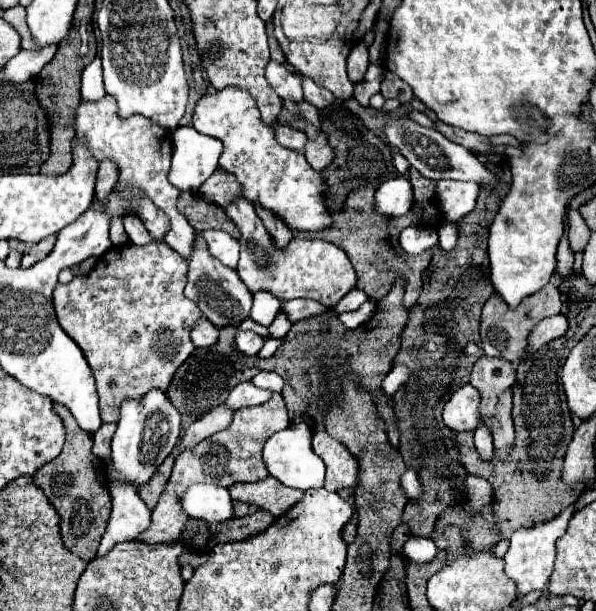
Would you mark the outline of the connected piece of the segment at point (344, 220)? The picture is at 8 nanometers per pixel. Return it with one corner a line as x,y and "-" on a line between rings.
361,187
361,189
355,189
353,195
349,195
349,199
345,203
345,211
333,213
333,227
331,229
317,231
317,233
311,233
307,237
319,237
323,241
329,241
329,243
341,247
347,253
347,257
349,257
349,261
351,261
351,265
359,277
357,289
365,291
371,299
379,301
385,293
389,293
395,279
399,275
405,275
407,277
407,289
405,289
403,305
405,305
405,309
411,309
419,297
421,273
429,266
431,252
427,250
415,256
407,255
401,249
401,245
397,243
397,237
405,227
417,225
417,211
419,209
413,207
403,217
377,215
373,211
373,187

